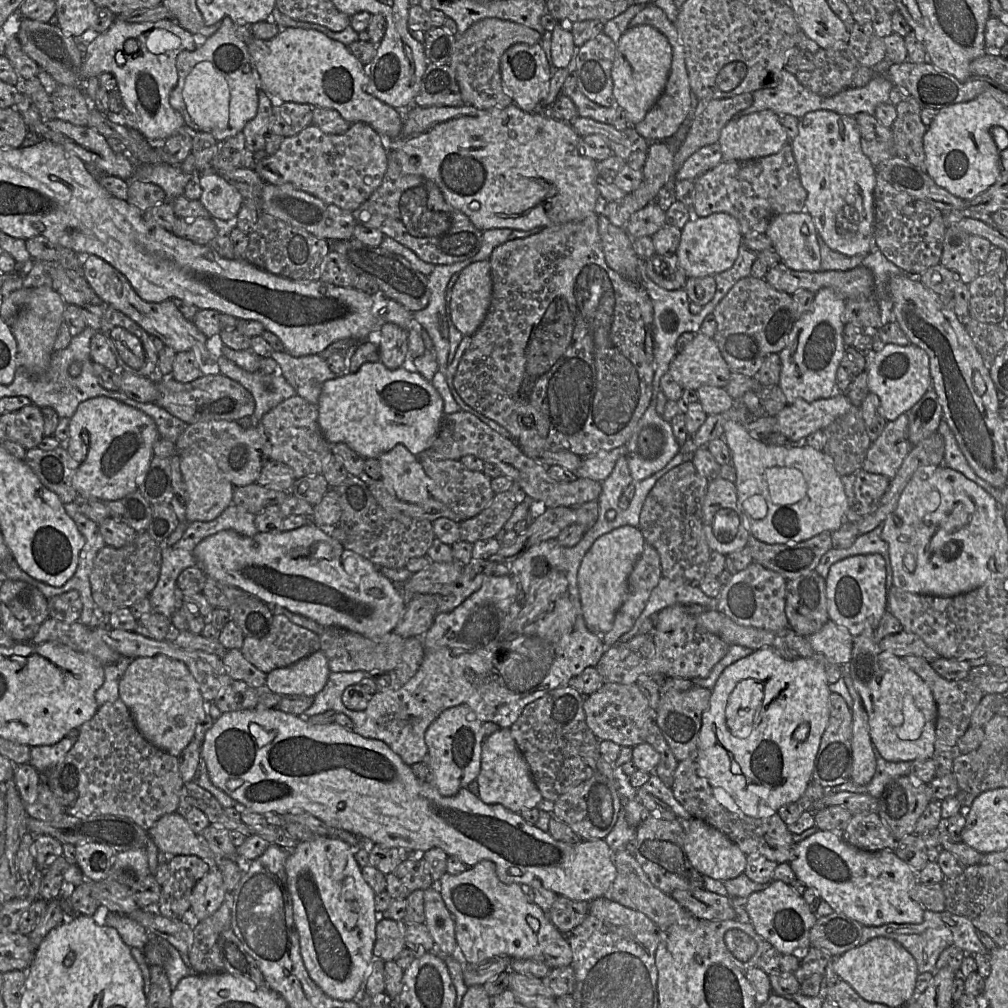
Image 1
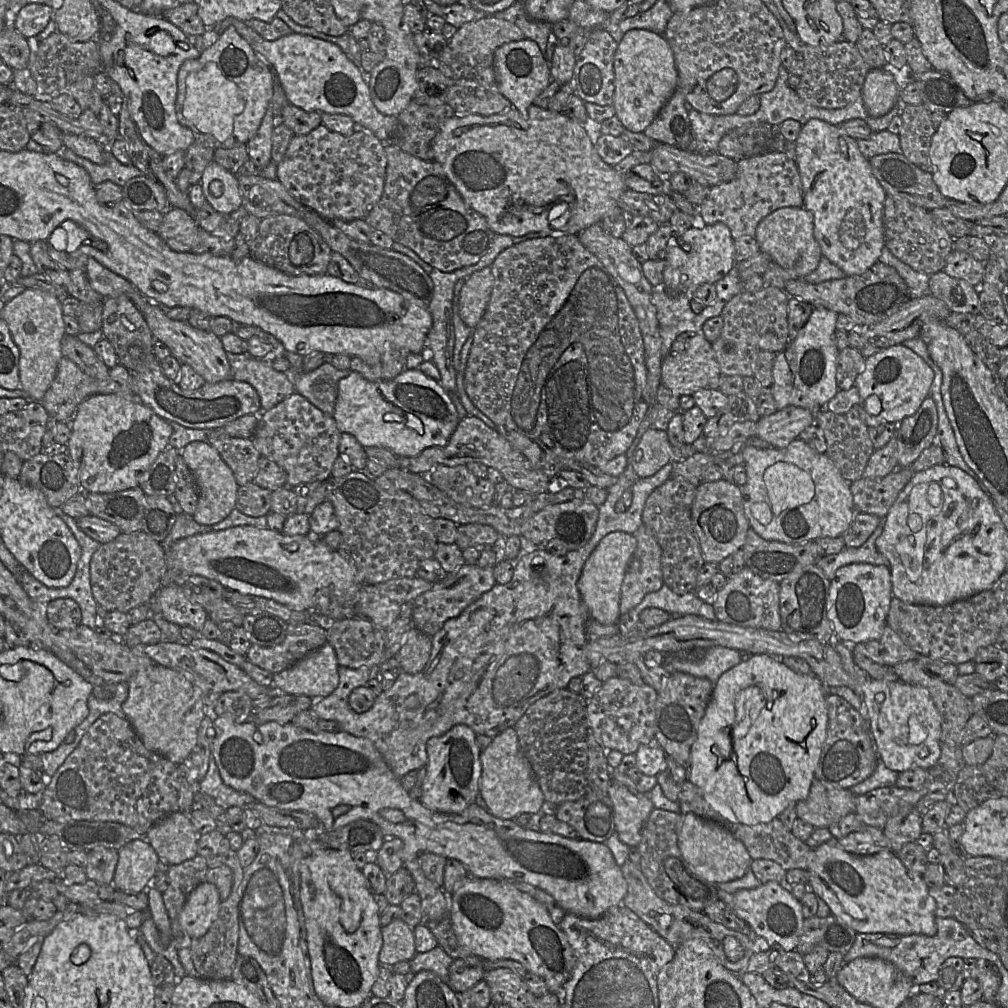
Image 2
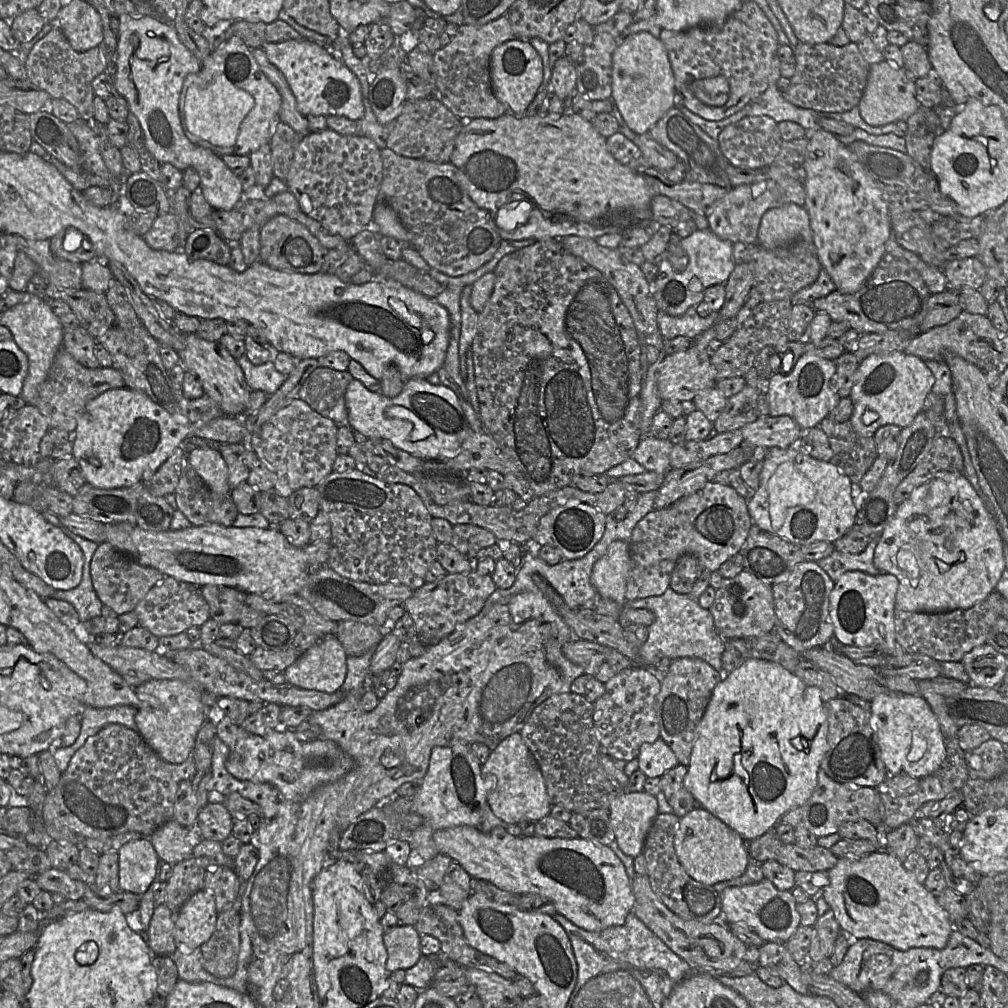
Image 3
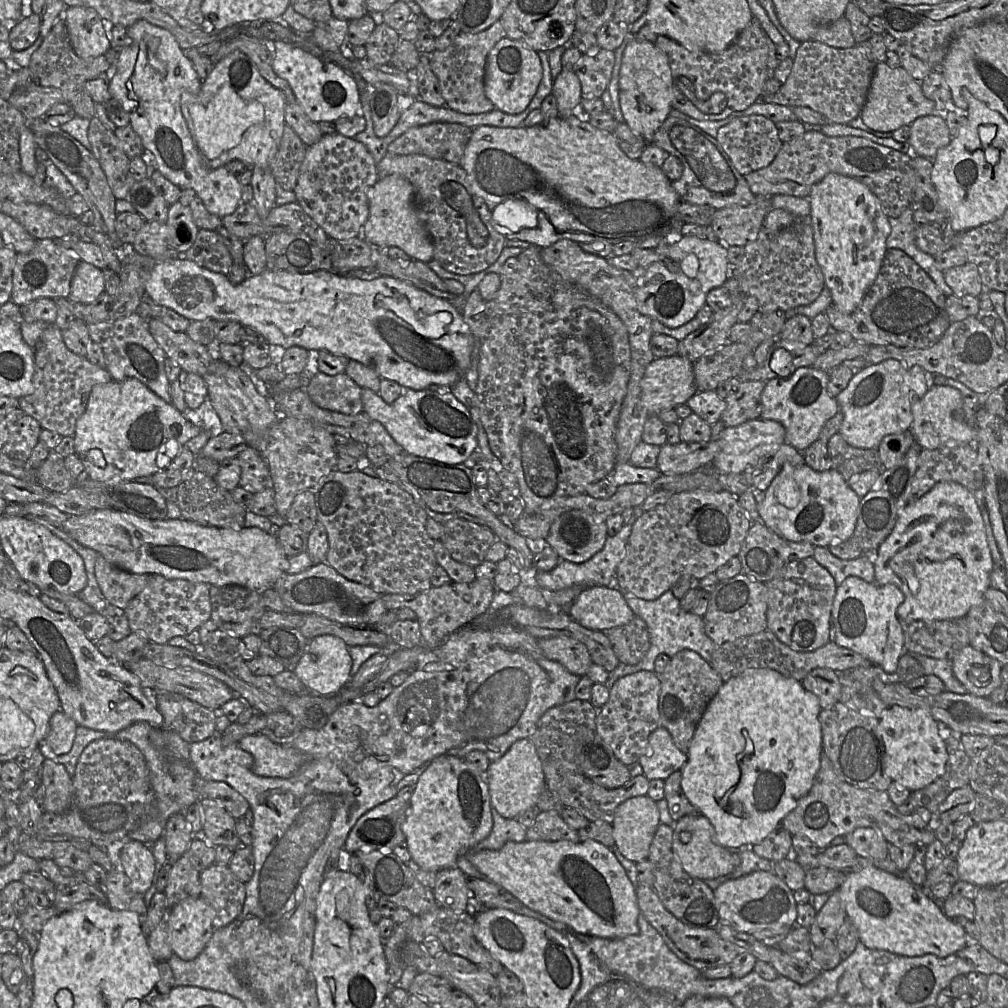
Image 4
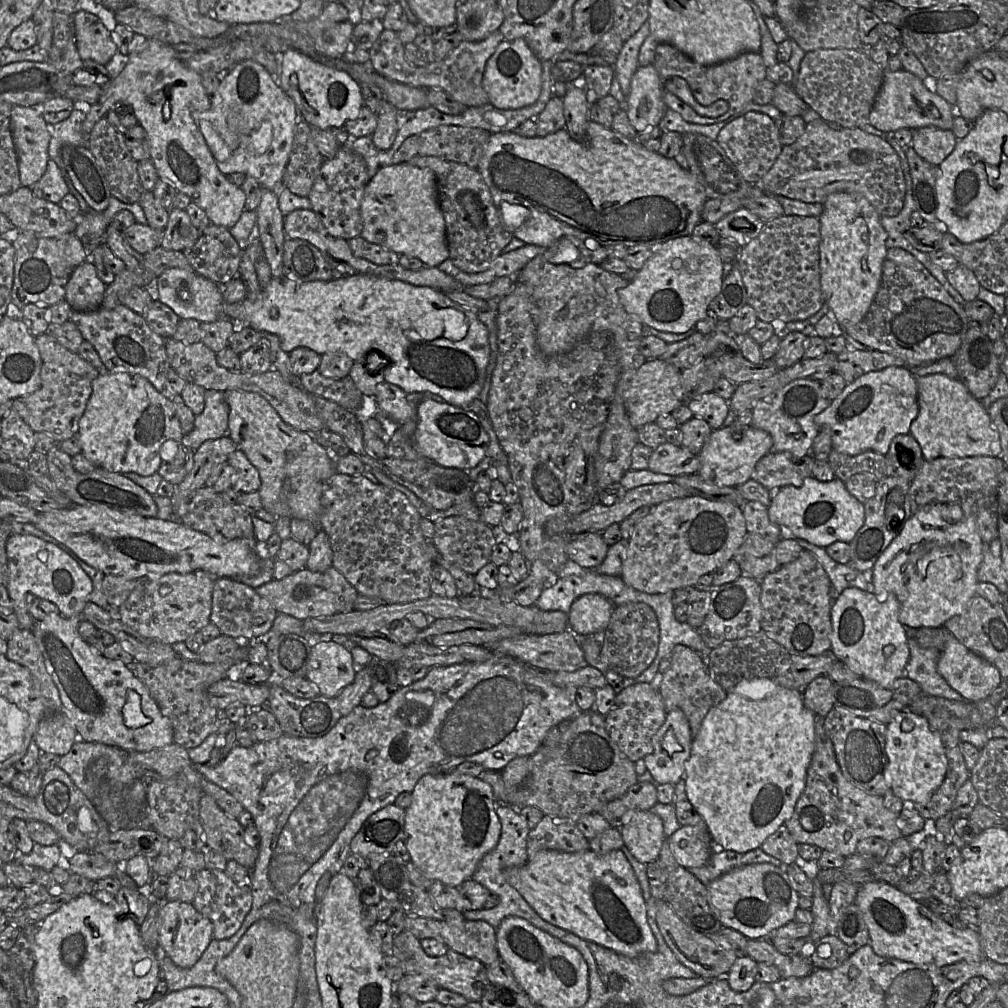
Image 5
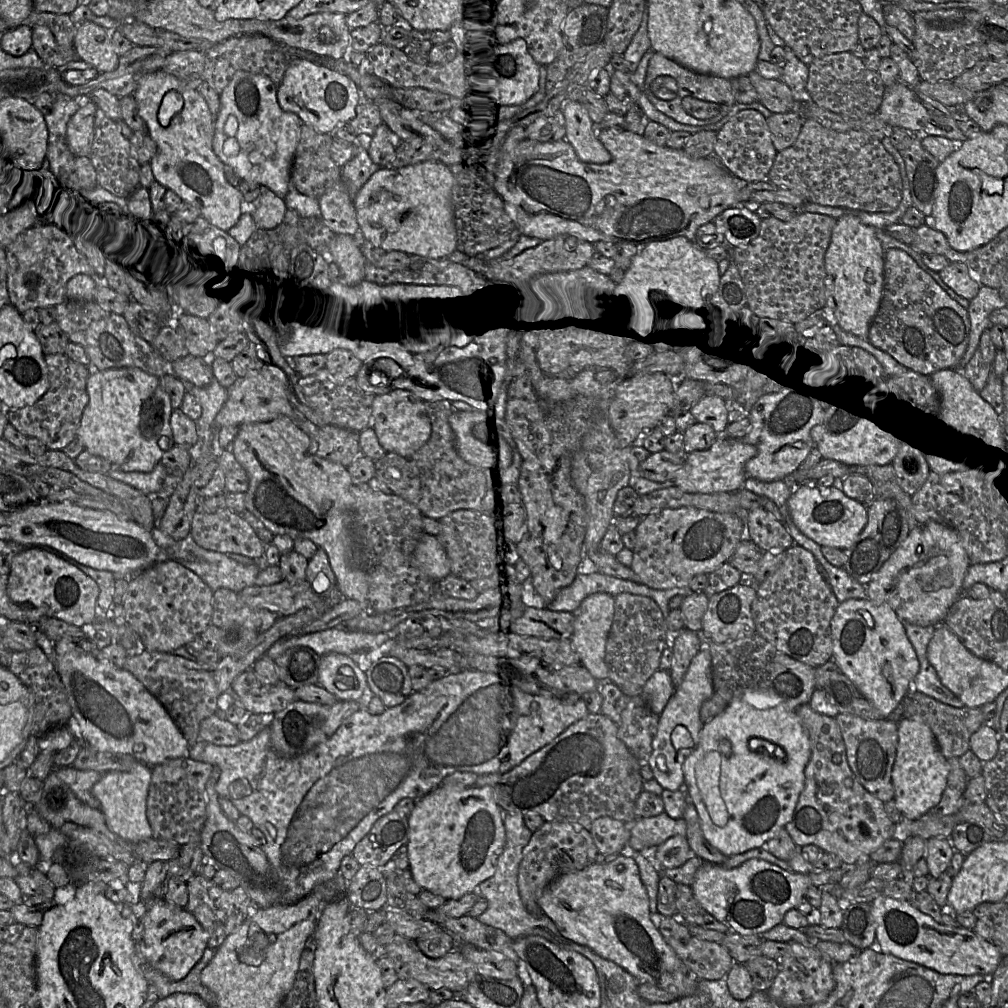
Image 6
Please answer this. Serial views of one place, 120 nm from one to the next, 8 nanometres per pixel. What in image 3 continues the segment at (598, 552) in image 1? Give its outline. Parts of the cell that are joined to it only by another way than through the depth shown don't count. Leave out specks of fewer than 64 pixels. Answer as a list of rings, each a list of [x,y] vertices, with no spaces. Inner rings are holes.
[[[617,540],[609,545],[607,552],[594,564],[591,583],[601,598],[625,605],[629,571],[629,543]]]

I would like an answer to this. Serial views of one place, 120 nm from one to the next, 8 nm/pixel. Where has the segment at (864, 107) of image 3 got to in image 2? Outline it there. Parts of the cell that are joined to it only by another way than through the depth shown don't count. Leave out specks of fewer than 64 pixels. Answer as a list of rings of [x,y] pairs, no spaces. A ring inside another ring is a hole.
[[[871,69],[862,88],[862,99],[872,117],[887,114],[899,101],[899,87],[892,69]]]

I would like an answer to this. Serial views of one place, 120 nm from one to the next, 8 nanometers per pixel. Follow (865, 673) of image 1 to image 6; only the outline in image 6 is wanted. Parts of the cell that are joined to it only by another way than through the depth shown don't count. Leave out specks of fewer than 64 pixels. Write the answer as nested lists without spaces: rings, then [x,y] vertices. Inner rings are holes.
[[[902,718],[898,722],[898,747],[892,769],[894,800],[902,815],[915,821],[935,807],[946,788],[948,773],[948,761],[929,726],[921,720]]]

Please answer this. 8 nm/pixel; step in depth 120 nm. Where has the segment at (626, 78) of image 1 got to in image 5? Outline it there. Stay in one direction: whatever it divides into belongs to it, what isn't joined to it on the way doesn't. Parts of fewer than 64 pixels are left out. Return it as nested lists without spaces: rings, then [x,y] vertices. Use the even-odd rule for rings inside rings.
[[[653,64],[638,67],[626,103],[629,122],[638,134],[659,126],[668,108],[662,99],[660,78]]]

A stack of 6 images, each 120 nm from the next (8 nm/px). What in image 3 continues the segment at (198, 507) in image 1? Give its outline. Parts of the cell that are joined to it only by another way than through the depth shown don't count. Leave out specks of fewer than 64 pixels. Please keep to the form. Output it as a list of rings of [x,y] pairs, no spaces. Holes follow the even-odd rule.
[[[217,445],[195,447],[189,450],[187,459],[205,484],[218,496],[231,494],[228,468]]]

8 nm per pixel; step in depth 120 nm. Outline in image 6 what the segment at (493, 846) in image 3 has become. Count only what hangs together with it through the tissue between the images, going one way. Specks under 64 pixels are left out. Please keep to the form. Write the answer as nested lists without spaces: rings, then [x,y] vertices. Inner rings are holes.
[[[620,854],[608,863],[596,861],[581,870],[560,875],[546,887],[538,904],[541,912],[555,923],[566,938],[616,963],[639,983],[654,984],[676,997],[687,996],[695,991],[699,979],[685,966],[651,920],[649,898],[633,857]]]

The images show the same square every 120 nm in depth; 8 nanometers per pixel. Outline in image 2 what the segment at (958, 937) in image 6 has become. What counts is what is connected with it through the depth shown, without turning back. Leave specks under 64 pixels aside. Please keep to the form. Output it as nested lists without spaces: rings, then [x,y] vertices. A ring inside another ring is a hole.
[[[838,840],[816,847],[813,859],[807,868],[810,891],[827,903],[834,916],[840,918],[857,933],[936,935],[936,902],[930,896],[929,887],[922,875],[908,869],[892,850],[883,850],[874,855],[853,855],[839,847],[835,841]]]

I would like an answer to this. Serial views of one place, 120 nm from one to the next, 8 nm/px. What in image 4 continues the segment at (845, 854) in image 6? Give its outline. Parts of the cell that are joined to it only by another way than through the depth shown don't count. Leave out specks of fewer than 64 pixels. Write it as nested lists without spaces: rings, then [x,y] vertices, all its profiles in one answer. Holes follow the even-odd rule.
[[[823,752],[812,788],[781,823],[791,835],[807,837],[820,850],[829,847],[834,838],[845,837],[860,827],[876,829],[888,843],[894,845],[928,846],[935,840],[934,824],[925,823],[917,814],[901,814],[890,800],[887,791],[859,789],[843,781]]]

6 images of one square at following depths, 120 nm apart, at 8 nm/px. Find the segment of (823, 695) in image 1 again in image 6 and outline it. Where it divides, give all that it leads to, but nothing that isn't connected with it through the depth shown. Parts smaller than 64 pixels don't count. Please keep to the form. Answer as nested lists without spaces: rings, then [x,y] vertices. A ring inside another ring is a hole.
[[[757,689],[746,690],[740,698],[735,698],[732,700],[727,708],[719,715],[714,717],[711,721],[705,723],[700,732],[700,741],[697,749],[692,752],[683,764],[684,773],[684,784],[687,787],[687,795],[689,799],[693,802],[696,811],[700,819],[700,825],[702,832],[707,839],[707,841],[716,849],[718,849],[722,854],[730,857],[735,854],[744,853],[753,848],[761,848],[765,842],[777,835],[777,833],[785,827],[785,825],[792,819],[794,810],[796,808],[800,793],[804,789],[805,785],[805,767],[811,756],[811,744],[807,734],[807,731],[802,726],[796,710],[792,710],[789,706],[783,703],[780,698],[775,695],[769,695],[765,691]],[[751,738],[761,738],[769,742],[774,743],[782,747],[786,753],[784,760],[779,760],[775,756],[770,755],[766,748],[762,748],[759,751],[752,751],[749,748],[749,739]],[[721,739],[728,739],[732,744],[732,754],[730,756],[725,756],[719,752],[719,741]]]

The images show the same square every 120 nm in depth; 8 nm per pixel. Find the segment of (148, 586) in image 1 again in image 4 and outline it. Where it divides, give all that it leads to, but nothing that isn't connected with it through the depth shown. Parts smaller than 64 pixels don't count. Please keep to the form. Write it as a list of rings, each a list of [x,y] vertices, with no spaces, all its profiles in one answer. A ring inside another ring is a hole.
[[[100,554],[95,561],[95,575],[109,604],[122,610],[144,589],[150,578],[148,574],[135,574],[119,568]]]

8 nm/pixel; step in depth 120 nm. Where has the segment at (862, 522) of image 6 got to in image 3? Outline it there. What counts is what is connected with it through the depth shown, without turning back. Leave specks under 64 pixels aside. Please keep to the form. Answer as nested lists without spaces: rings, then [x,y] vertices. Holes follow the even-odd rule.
[[[798,445],[786,448],[771,448],[763,453],[763,468],[756,490],[748,488],[747,507],[753,524],[799,546],[817,541],[834,543],[856,523],[857,502],[852,497],[853,485],[831,462],[812,458]]]

